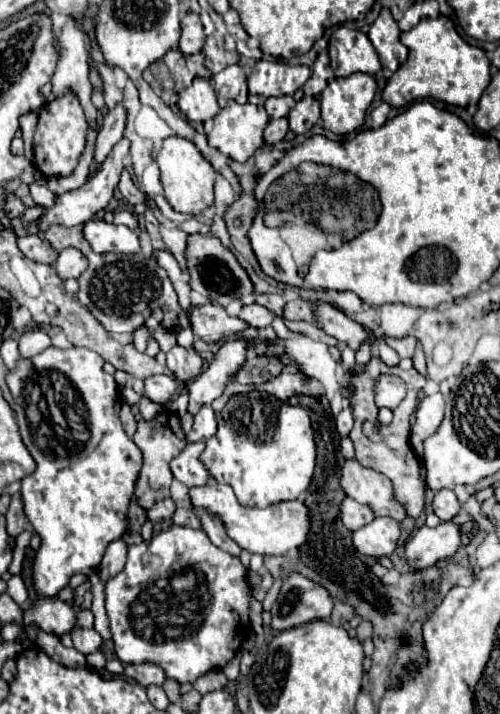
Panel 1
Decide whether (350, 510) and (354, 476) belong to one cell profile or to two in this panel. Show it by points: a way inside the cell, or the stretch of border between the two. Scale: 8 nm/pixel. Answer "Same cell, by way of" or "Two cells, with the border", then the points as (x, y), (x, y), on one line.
Two cells, with the border (347, 496), (362, 505), (370, 507), (375, 517)

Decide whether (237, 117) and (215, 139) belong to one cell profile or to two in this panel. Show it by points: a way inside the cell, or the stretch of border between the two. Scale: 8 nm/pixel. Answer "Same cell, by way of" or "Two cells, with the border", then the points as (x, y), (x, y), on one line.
Same cell, by way of (234, 135)

